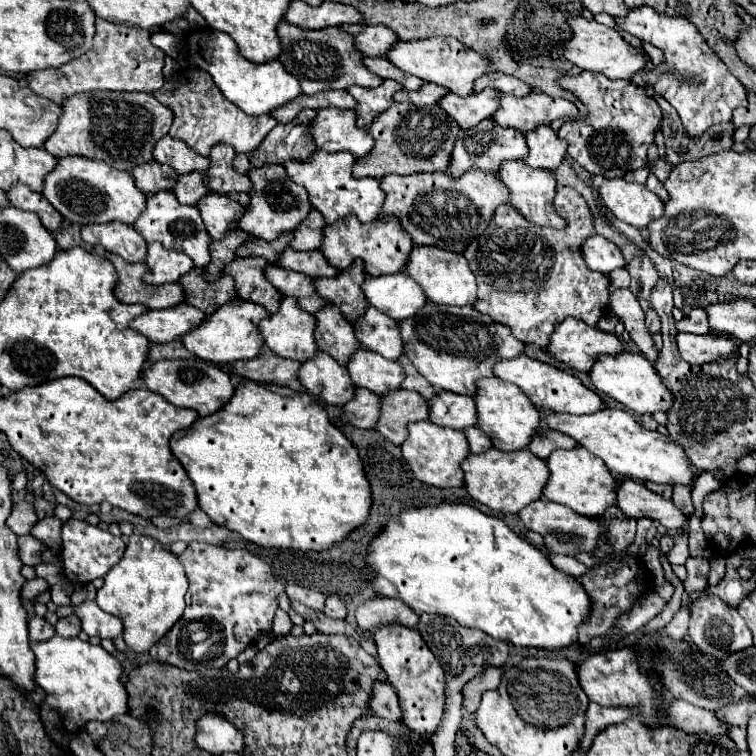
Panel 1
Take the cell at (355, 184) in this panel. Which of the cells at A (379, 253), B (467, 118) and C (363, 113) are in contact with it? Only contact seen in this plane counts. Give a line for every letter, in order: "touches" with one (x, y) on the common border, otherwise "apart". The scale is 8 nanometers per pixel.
A: touches (355, 217)
B: apart
C: apart

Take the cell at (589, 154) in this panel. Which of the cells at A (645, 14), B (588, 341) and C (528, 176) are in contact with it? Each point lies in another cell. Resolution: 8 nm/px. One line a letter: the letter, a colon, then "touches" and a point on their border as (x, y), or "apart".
A: touches (636, 85)
B: apart
C: apart

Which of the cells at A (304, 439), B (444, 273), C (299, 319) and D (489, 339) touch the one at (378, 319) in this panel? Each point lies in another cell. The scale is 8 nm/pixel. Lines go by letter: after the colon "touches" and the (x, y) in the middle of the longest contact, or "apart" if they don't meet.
A: apart
B: apart
C: apart
D: touches (400, 337)

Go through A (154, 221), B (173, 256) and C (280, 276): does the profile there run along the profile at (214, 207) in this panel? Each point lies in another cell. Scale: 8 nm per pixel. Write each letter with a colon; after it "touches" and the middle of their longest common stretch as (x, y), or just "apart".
A: touches (202, 223)
B: apart
C: apart

